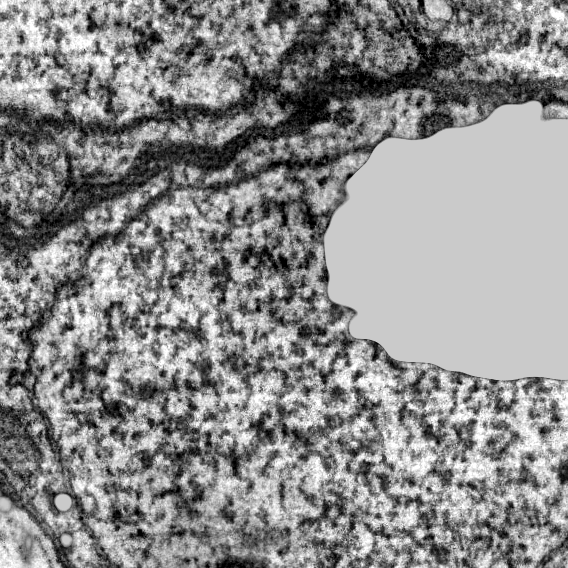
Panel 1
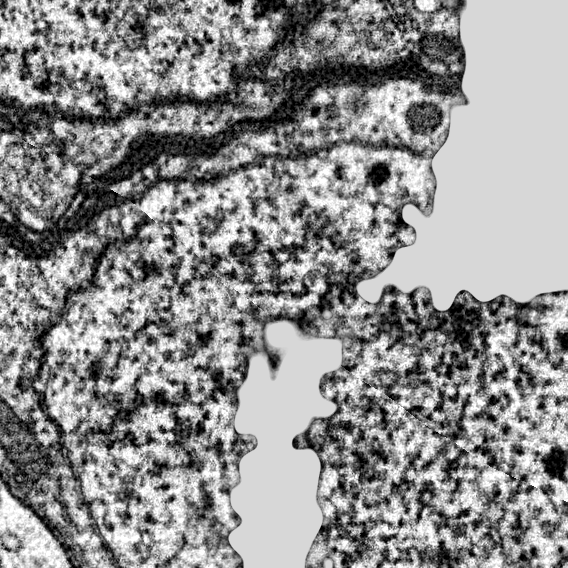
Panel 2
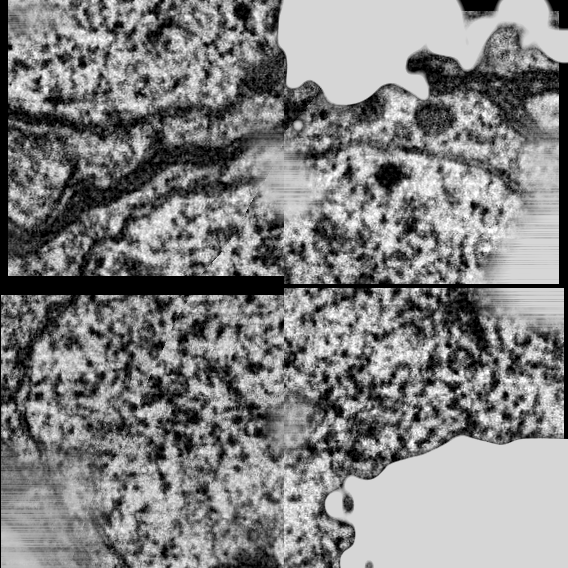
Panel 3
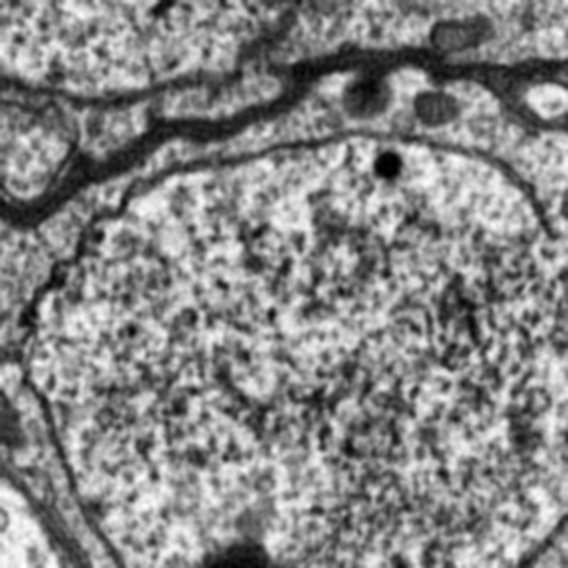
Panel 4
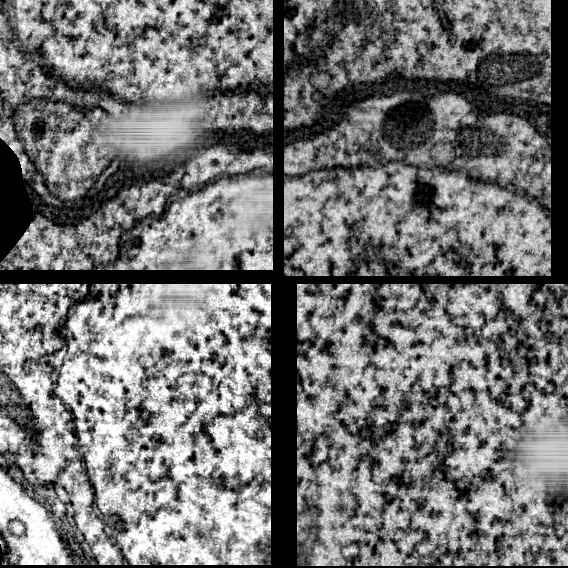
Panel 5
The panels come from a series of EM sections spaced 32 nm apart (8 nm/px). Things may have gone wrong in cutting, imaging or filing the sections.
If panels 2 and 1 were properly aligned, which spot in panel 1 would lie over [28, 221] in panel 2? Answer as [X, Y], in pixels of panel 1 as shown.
[17, 214]

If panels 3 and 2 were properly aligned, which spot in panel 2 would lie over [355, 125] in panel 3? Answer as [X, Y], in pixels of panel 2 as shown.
[346, 123]

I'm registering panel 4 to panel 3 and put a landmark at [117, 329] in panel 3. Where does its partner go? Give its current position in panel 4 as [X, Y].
[122, 288]

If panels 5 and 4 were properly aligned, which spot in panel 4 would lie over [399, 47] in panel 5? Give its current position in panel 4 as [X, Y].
[353, 18]

